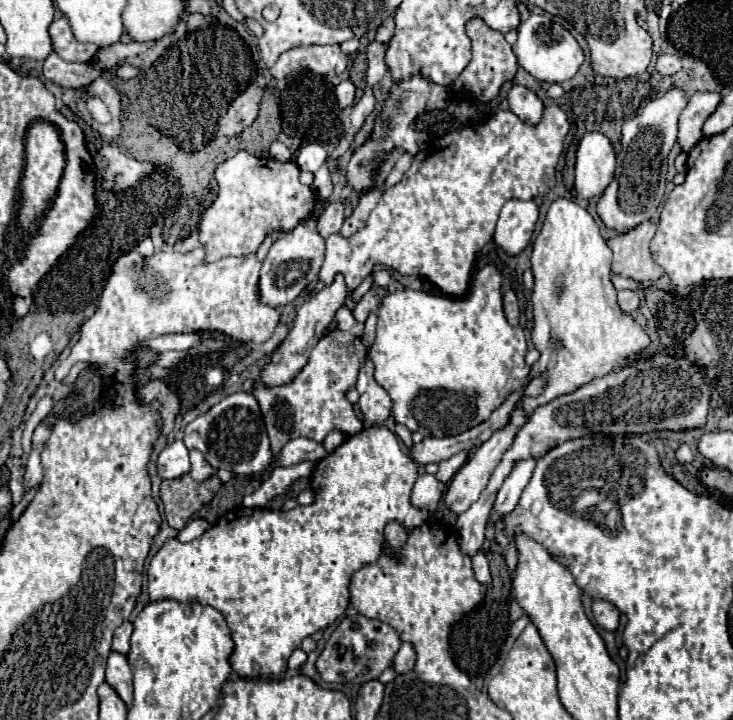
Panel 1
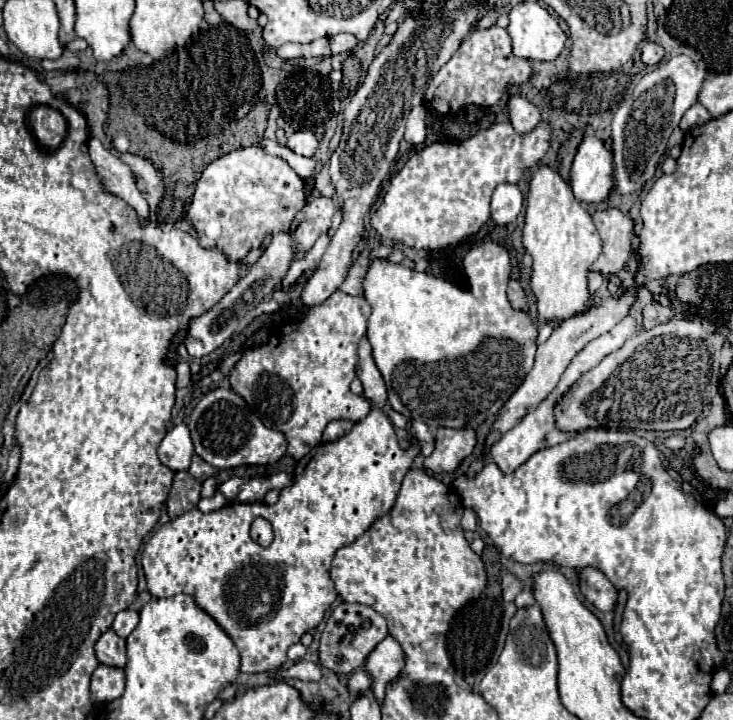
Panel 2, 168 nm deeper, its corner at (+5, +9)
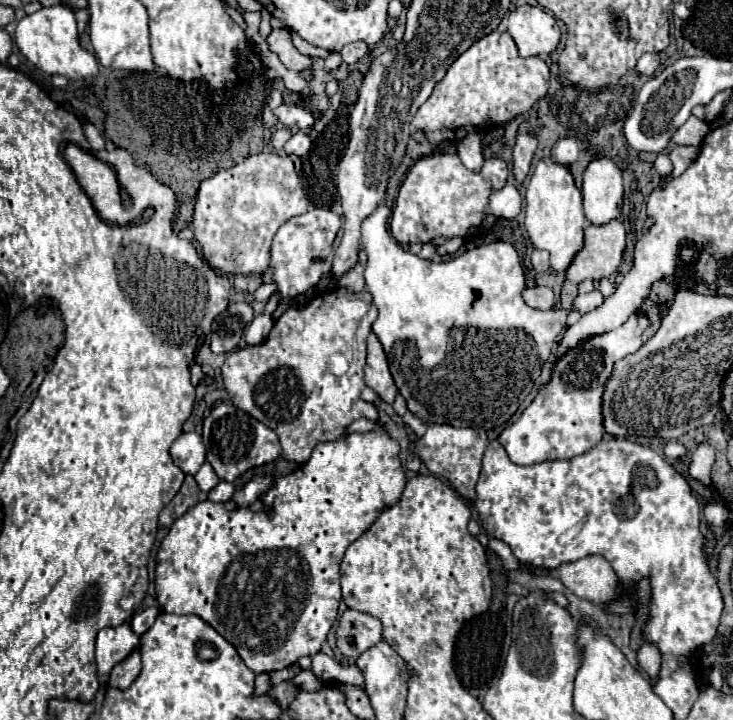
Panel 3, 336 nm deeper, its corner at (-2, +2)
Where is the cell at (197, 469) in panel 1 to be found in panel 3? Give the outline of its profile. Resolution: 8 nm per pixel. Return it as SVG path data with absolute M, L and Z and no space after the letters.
M205 462L201 468L199 468L199 472L195 474L195 480L197 480L197 484L199 484L199 488L203 490L203 492L209 492L213 486L217 486L217 482L219 482L219 478L217 478L217 474L213 472L213 468L211 468L211 464L209 462Z

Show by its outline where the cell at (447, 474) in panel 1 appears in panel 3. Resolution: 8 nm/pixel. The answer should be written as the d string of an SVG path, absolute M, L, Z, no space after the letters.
M433 424L427 428L427 432L411 444L411 452L415 452L429 472L435 476L441 476L451 482L451 486L469 500L475 500L475 484L481 472L481 458L487 448L487 434L483 428L455 428L449 424Z

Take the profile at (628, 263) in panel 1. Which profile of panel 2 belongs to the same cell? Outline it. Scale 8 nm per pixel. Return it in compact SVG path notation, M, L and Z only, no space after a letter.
M618 209L596 211L592 215L600 237L604 239L602 253L592 265L592 271L604 275L618 273L632 255L632 237L634 237L634 219Z

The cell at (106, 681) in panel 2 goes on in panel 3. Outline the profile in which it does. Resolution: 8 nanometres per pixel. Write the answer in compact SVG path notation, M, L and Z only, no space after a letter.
M135 648L123 662L119 662L111 670L109 686L117 686L117 688L125 690L139 676L139 672L141 672L141 654L139 654L139 648Z

